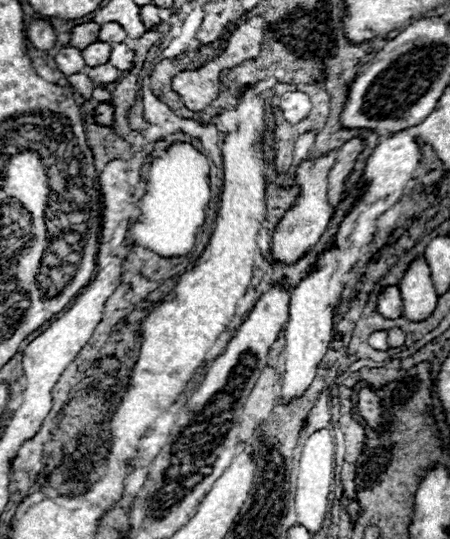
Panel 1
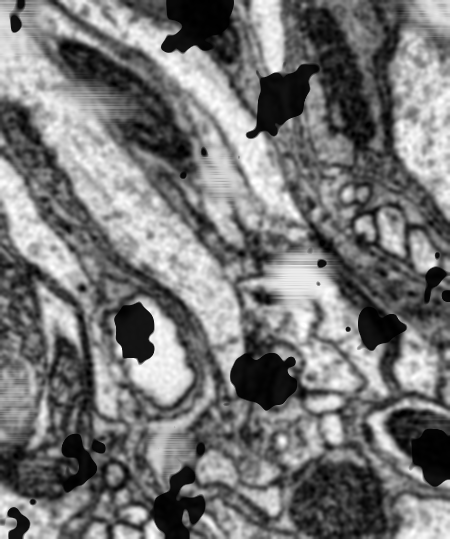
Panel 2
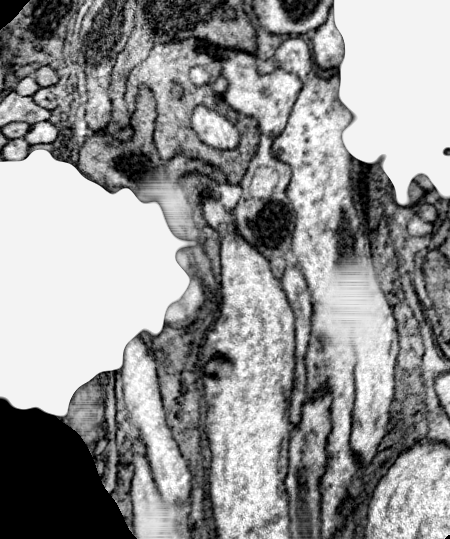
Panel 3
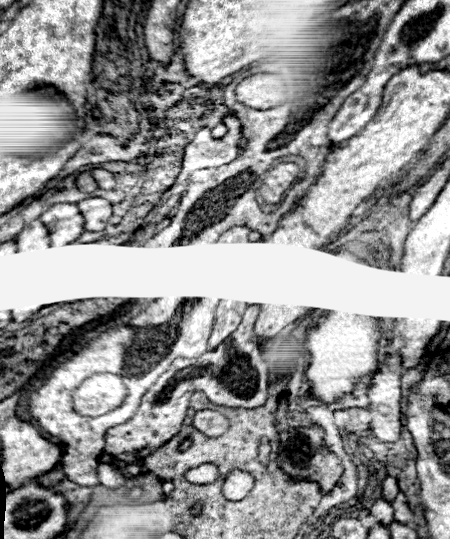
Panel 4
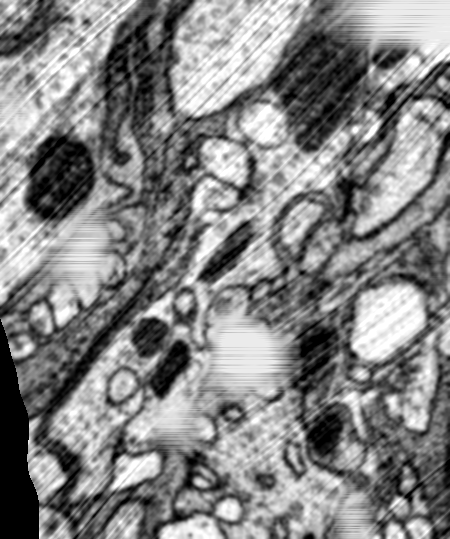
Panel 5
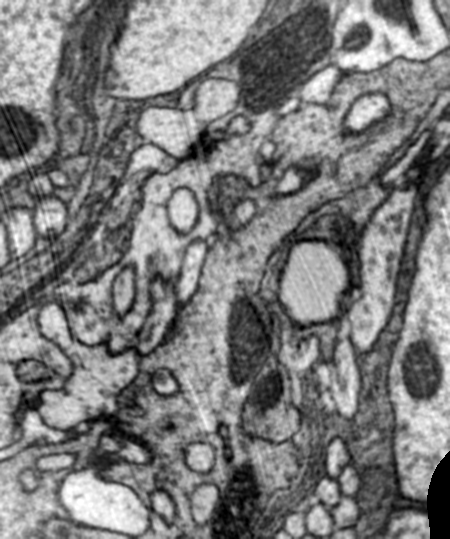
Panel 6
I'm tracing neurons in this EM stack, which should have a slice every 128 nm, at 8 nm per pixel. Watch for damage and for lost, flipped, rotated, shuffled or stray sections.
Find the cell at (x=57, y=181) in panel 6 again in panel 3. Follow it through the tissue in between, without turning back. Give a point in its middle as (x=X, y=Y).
(x=415, y=227)

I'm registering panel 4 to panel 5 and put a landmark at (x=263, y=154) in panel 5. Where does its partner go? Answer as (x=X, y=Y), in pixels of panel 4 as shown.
(x=258, y=121)

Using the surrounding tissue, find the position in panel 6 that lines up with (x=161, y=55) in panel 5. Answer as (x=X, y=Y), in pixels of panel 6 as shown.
(x=120, y=33)

